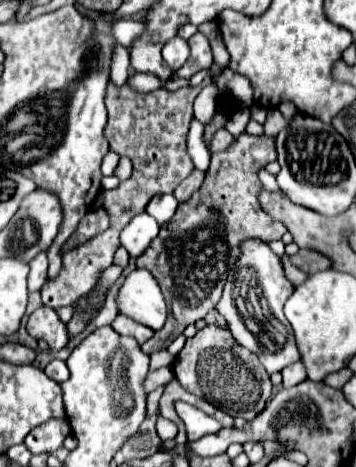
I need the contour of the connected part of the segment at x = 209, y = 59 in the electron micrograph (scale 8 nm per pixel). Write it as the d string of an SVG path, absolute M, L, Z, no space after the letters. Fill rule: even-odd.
M197 32L189 38L189 48L191 48L189 60L185 62L185 66L181 66L175 72L179 78L191 78L199 70L209 70L211 64L213 64L213 54L211 54L209 40L201 32Z

